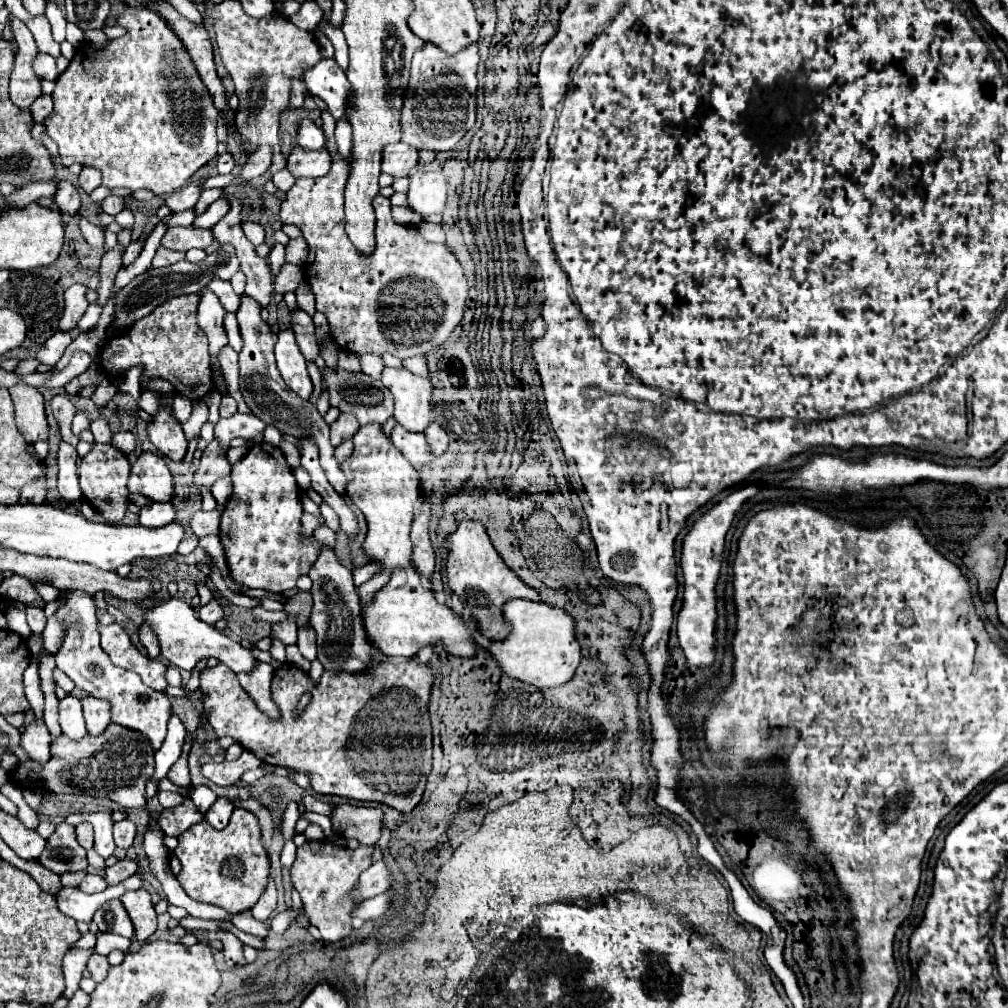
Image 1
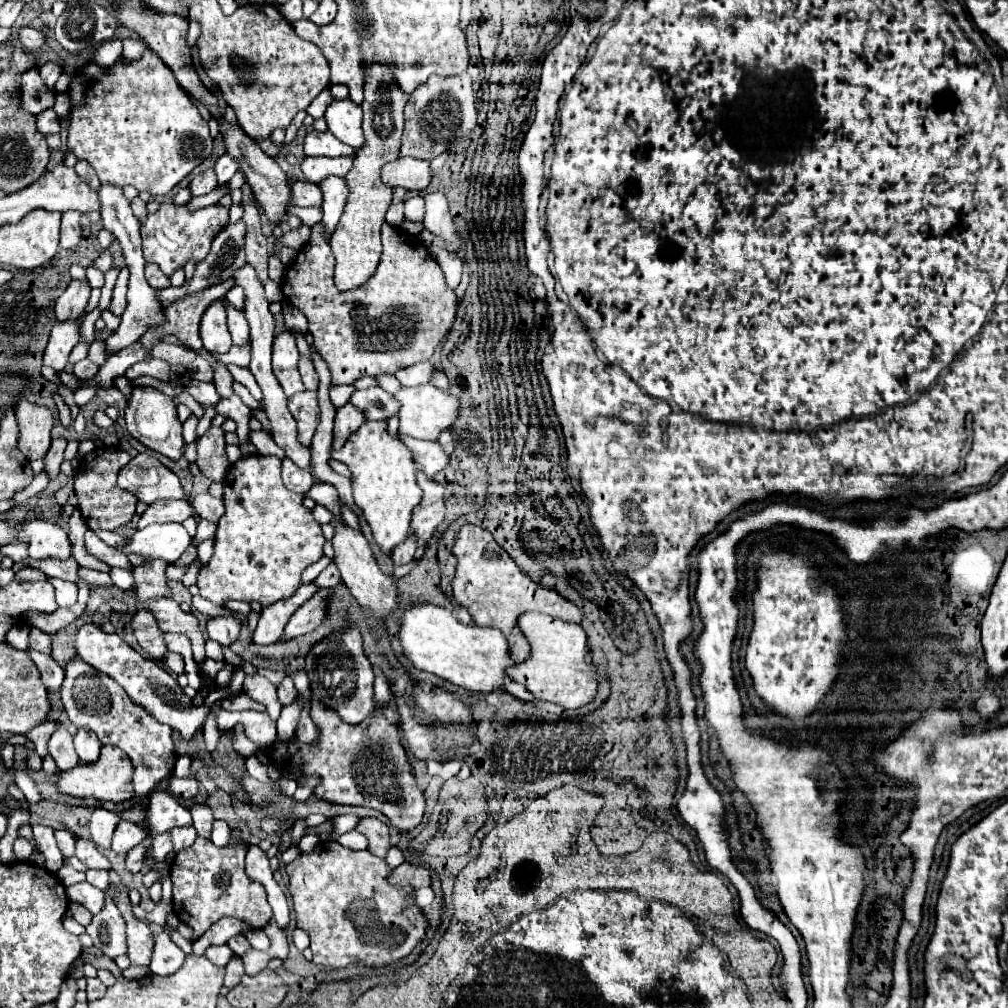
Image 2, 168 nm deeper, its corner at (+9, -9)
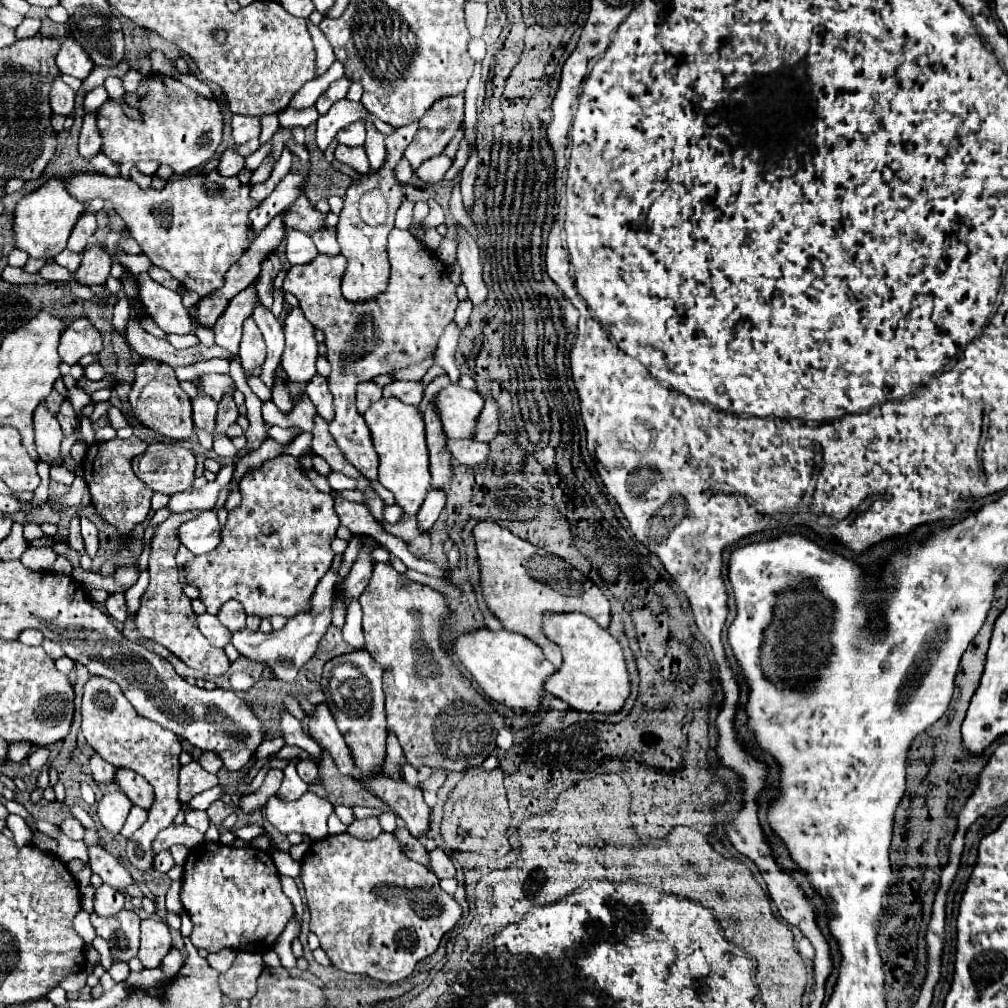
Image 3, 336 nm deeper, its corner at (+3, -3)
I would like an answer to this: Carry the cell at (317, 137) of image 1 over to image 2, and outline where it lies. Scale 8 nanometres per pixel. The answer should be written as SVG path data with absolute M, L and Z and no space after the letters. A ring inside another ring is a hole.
M313 131L305 137L305 155L309 157L317 157L317 155L325 155L325 157L341 157L341 155L355 155L355 149L345 145L343 141L339 141L331 131L319 133Z

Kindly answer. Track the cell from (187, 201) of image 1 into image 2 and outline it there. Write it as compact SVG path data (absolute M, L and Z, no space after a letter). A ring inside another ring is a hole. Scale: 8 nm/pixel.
M209 167L207 171L199 173L199 175L191 181L191 191L193 191L193 195L205 195L205 193L213 191L217 185L219 185L219 181L217 181L215 169Z

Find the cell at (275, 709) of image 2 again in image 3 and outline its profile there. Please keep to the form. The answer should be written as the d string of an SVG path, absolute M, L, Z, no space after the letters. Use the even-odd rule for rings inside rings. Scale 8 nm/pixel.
M285 709L279 711L279 723L281 723L281 739L285 741L285 745L297 745L297 747L305 749L313 757L313 761L317 765L321 765L321 761L323 761L321 747L309 735L305 735L301 723L289 711L285 711Z

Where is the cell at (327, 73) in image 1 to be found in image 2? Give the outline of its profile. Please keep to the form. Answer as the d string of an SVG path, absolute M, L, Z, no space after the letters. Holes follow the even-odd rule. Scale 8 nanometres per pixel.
M351 99L345 101L333 101L327 111L325 119L329 125L329 131L343 143L351 145L353 149L361 149L365 143L363 129L361 129L361 119L363 111L359 105L351 103Z

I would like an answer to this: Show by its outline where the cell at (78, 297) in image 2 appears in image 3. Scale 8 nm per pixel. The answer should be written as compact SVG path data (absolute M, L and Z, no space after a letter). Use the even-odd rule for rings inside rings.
M89 245L83 253L81 267L75 273L75 281L85 287L95 287L105 283L111 267L111 257L103 251L101 245Z

